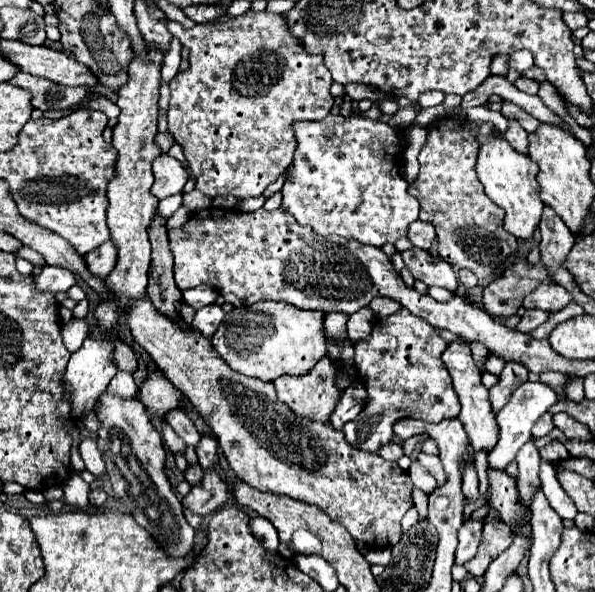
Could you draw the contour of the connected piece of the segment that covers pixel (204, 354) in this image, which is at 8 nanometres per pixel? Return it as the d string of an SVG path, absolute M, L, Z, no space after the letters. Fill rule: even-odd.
M139 299L127 309L127 323L133 339L151 355L159 369L165 369L165 377L175 383L189 403L199 411L205 423L213 429L219 445L241 481L263 491L283 497L291 497L309 505L319 507L329 515L331 521L341 523L355 541L365 543L371 549L395 547L401 541L401 519L405 511L413 505L411 489L413 483L403 475L401 467L393 461L385 461L379 455L369 455L367 451L357 451L345 443L341 431L335 431L331 423L309 423L309 419L297 419L275 395L273 383L245 377L233 371L219 355L213 345L199 331L183 331L169 317L161 315L149 299Z

